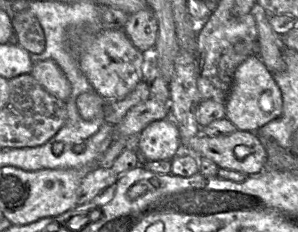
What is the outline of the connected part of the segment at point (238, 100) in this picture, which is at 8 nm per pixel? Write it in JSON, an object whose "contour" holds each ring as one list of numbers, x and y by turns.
{"contour":[[250,56,234,72,232,86,225,101,225,117,237,129,255,132,281,114,282,103,281,90,274,74,267,69,259,56]]}

